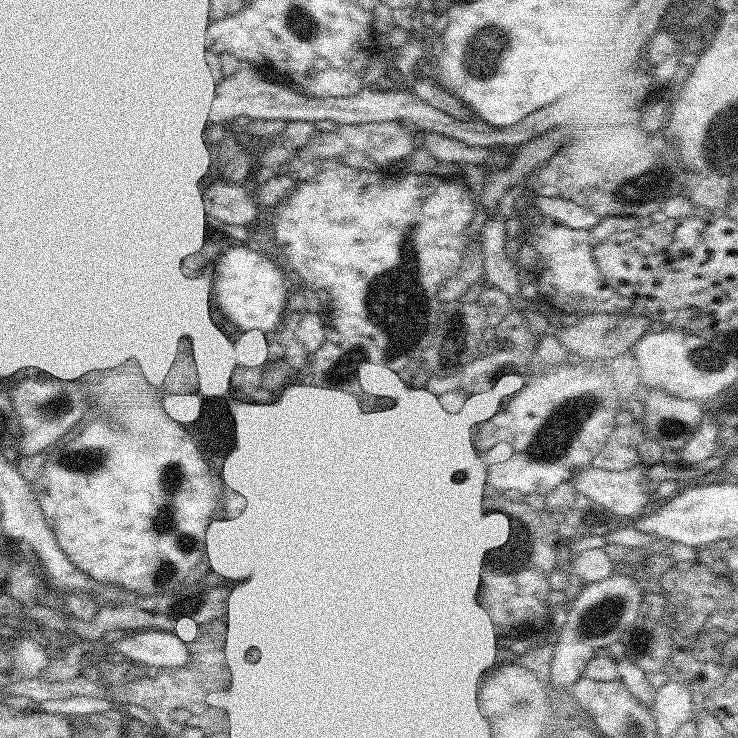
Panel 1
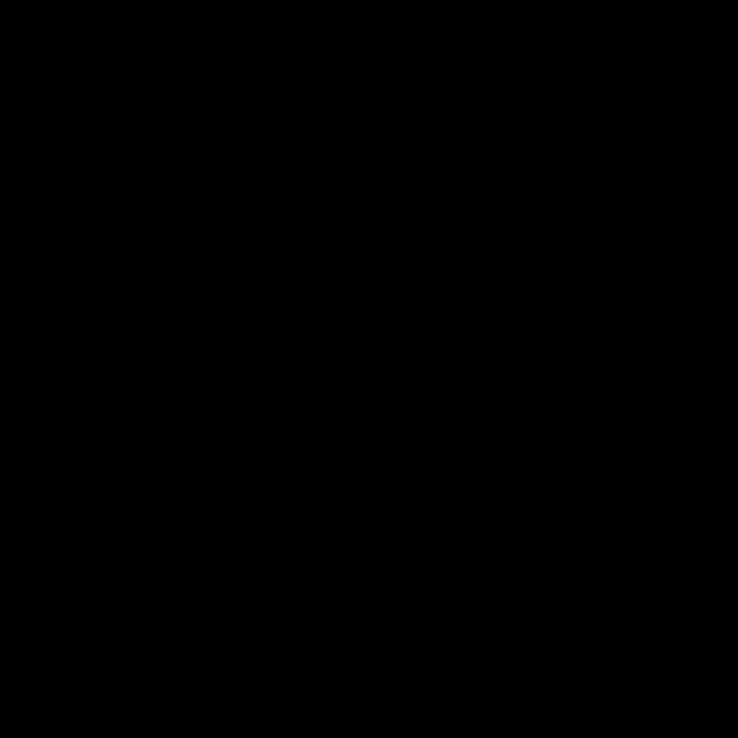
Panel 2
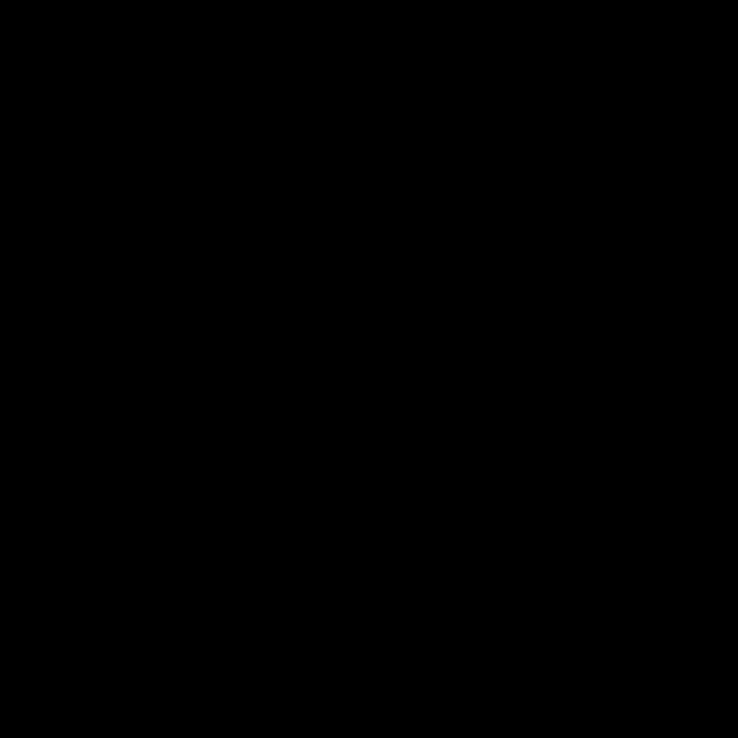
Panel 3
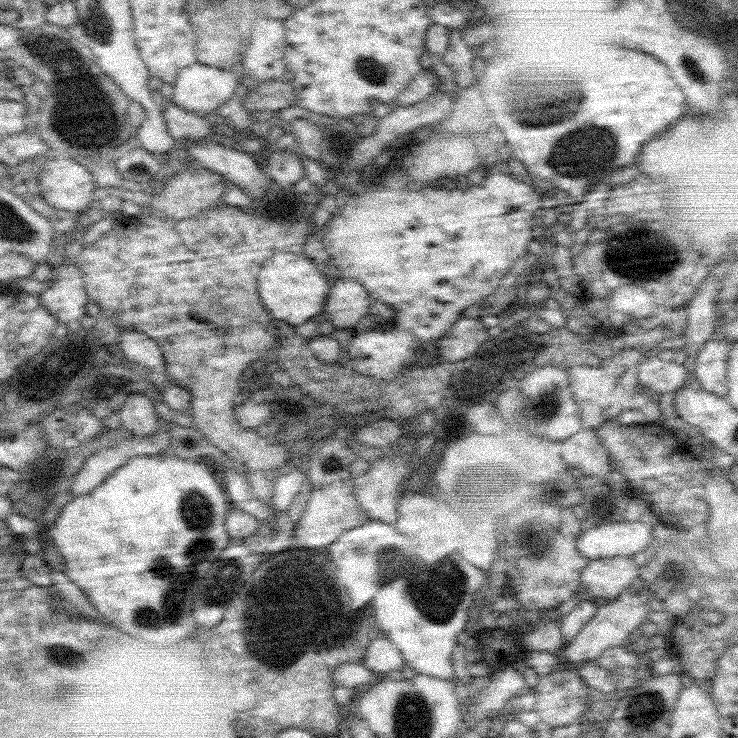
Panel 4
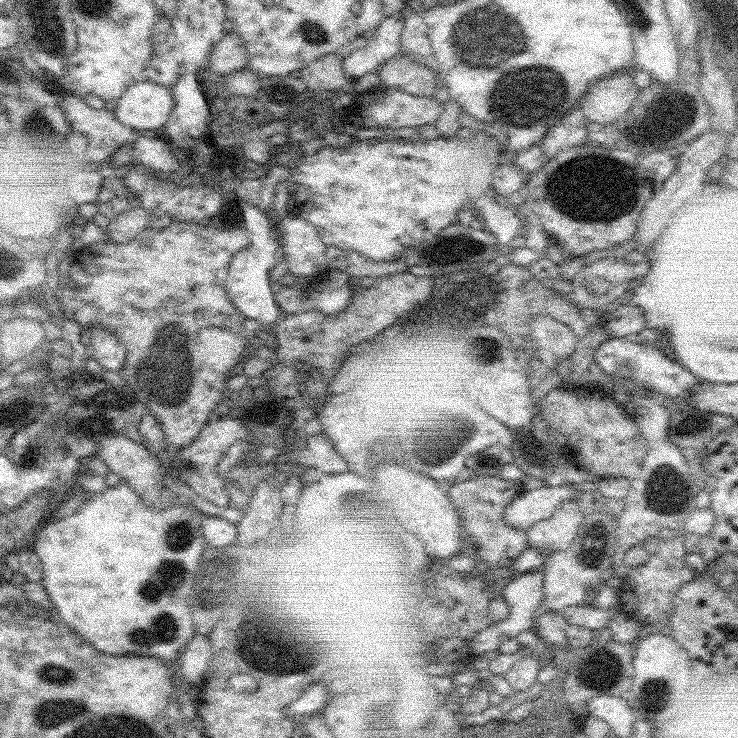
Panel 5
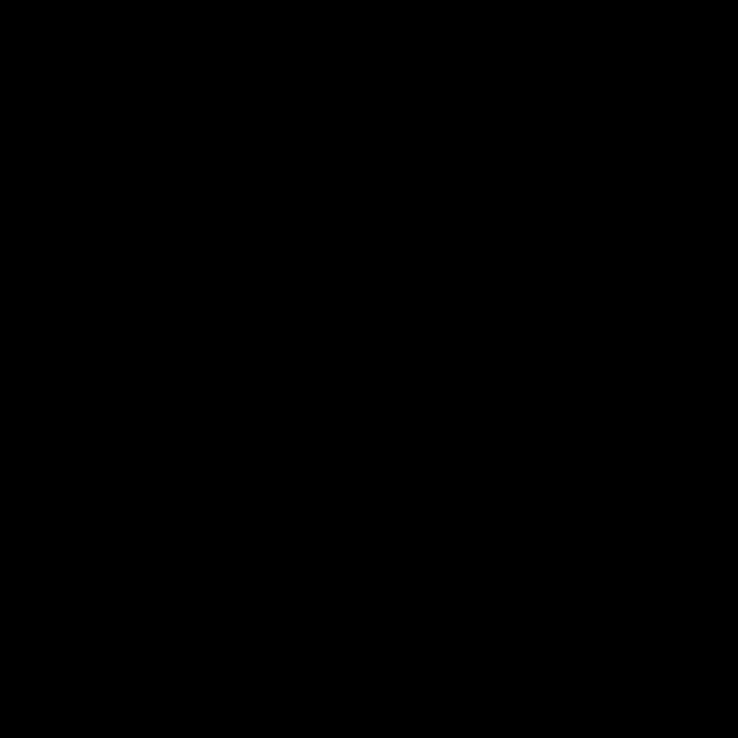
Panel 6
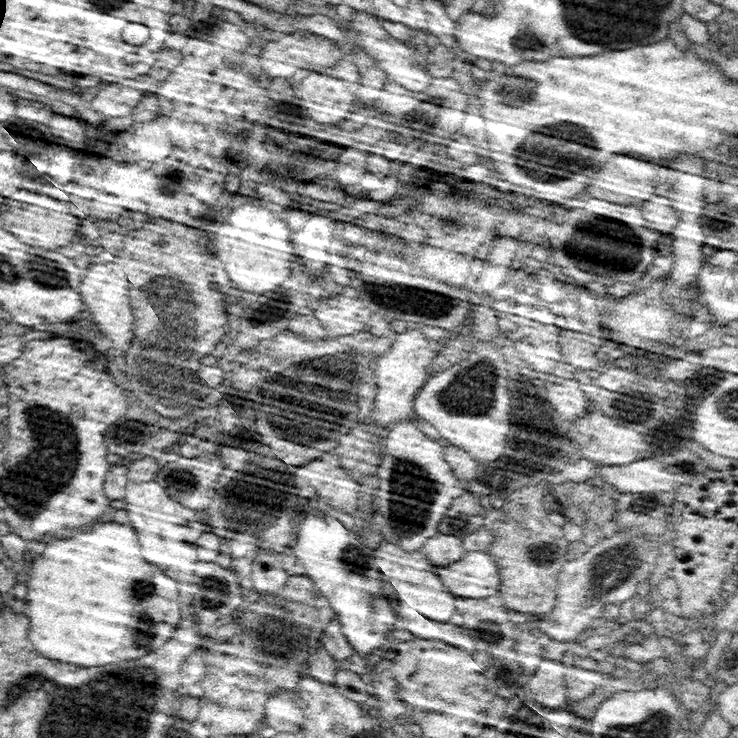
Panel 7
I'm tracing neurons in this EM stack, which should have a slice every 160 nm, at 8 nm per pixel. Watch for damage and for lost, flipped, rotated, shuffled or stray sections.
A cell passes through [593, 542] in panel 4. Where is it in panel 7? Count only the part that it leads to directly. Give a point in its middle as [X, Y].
[477, 574]

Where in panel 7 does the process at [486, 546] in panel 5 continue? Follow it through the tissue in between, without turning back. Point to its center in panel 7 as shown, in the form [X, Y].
[442, 549]

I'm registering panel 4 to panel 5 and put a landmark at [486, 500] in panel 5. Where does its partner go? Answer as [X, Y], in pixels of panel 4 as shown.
[535, 532]

